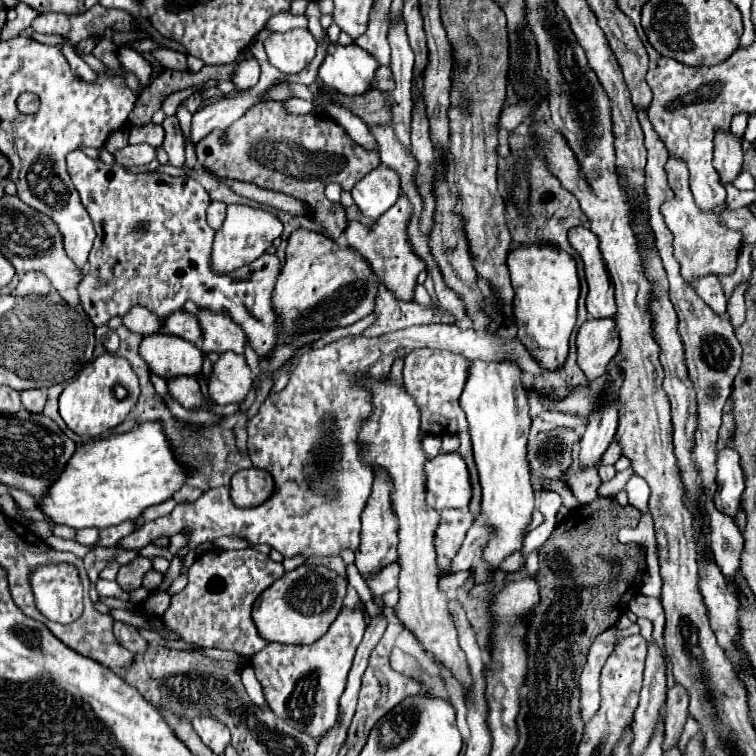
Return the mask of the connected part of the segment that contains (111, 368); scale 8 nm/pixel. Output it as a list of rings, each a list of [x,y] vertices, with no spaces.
[[[104,353],[96,357],[90,365],[86,365],[82,373],[64,387],[60,395],[60,415],[68,429],[72,429],[76,435],[84,439],[98,439],[128,417],[138,397],[138,377],[132,371],[130,363],[124,357]]]

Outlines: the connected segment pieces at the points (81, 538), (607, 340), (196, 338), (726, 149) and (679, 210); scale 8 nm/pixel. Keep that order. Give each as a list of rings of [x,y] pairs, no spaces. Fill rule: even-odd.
[[[92,527],[90,529],[78,529],[74,541],[82,543],[82,545],[94,545],[98,541],[98,529],[92,529]]]
[[[590,319],[576,335],[576,359],[588,381],[606,373],[606,365],[618,351],[618,331],[614,319]]]
[[[178,309],[174,313],[170,313],[164,321],[162,321],[162,331],[164,333],[170,333],[170,335],[178,335],[194,345],[200,343],[200,331],[198,331],[198,319],[196,315],[184,311],[184,309]]]
[[[718,133],[714,149],[714,167],[720,175],[720,183],[732,183],[742,171],[742,147],[740,139],[732,133]]]
[[[668,159],[666,173],[668,183],[674,189],[674,199],[662,205],[662,215],[666,219],[666,227],[674,235],[674,257],[682,267],[682,277],[690,283],[694,277],[708,273],[730,275],[736,269],[736,259],[740,253],[740,235],[738,231],[730,231],[718,223],[718,215],[726,209],[726,205],[722,203],[722,207],[716,207],[710,213],[702,213],[690,195],[686,165],[678,163],[678,159]]]

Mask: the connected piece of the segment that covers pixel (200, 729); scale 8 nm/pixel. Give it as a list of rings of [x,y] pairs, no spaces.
[[[194,717],[192,727],[216,755],[224,753],[224,747],[230,743],[230,731],[224,727],[224,723],[214,717]]]

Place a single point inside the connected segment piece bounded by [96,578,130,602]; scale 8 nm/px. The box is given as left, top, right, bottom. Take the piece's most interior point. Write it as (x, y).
(105, 588)

